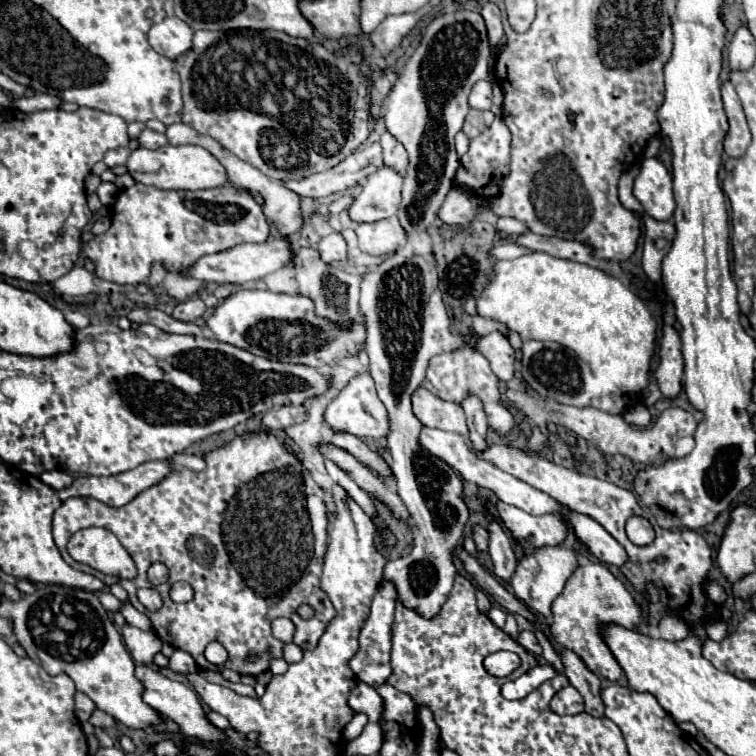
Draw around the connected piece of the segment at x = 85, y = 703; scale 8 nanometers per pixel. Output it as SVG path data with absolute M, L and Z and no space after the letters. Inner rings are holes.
M80 691L74 695L74 701L76 701L76 717L78 717L80 721L88 721L88 717L92 715L92 711L96 709L94 701L92 701L88 695L80 693Z

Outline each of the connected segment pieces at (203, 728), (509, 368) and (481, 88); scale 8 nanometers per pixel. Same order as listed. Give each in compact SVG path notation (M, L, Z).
M138 665L136 667L136 677L140 679L140 683L144 685L144 693L142 693L142 699L154 709L158 711L160 715L172 719L174 723L180 725L182 733L190 739L198 739L198 741L212 741L212 743L220 743L224 741L224 733L220 729L216 729L214 725L210 725L204 717L204 709L202 709L202 703L198 701L198 695L192 687L184 685L184 683L178 683L178 681L172 681L168 679L166 675L162 675L160 671L154 671L152 667L148 665Z
M492 331L476 343L476 349L484 353L500 381L514 379L514 349L506 335L502 335L500 331Z
M478 81L472 87L468 103L470 103L472 109L480 109L480 111L490 109L490 105L492 105L492 85L488 81Z

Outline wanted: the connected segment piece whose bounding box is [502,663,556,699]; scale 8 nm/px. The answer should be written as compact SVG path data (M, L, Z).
M546 663L546 665L538 665L534 669L530 669L528 673L524 673L522 677L508 681L502 685L502 695L506 699L524 699L528 693L532 693L536 687L540 687L544 681L556 677L556 669Z

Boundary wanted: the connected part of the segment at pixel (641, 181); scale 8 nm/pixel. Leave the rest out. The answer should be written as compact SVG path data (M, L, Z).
M650 157L642 161L640 175L636 177L636 183L634 183L634 195L650 217L658 221L672 219L672 213L676 207L672 177L658 159Z

